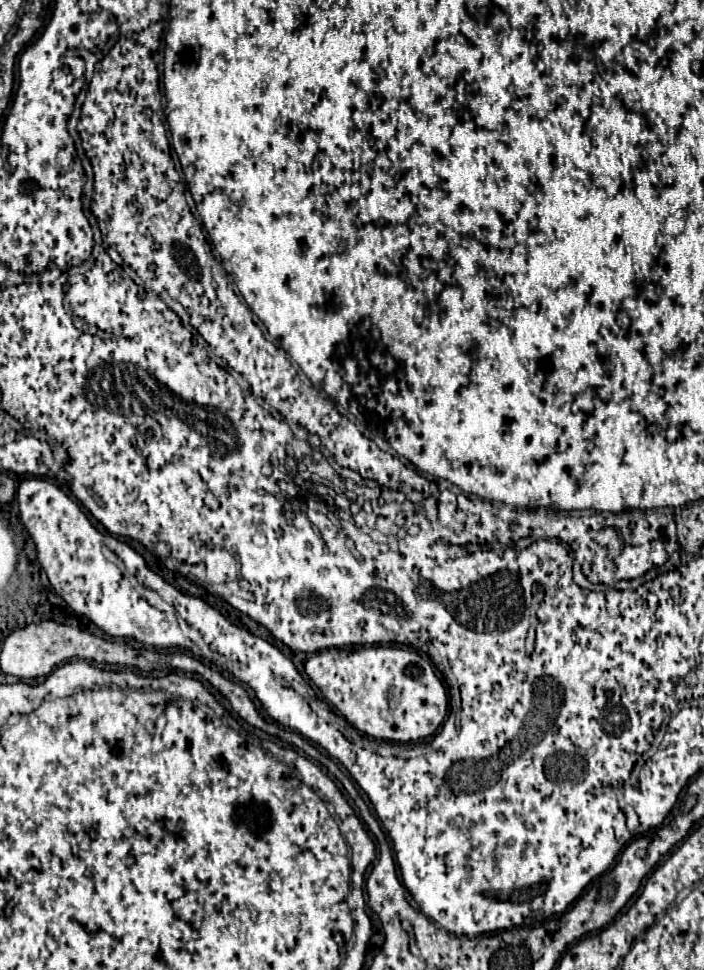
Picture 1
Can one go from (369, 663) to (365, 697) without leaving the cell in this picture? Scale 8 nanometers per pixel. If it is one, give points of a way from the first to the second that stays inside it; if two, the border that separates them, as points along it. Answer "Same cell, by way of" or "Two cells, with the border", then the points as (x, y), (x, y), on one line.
Same cell, by way of (377, 663), (380, 686)

